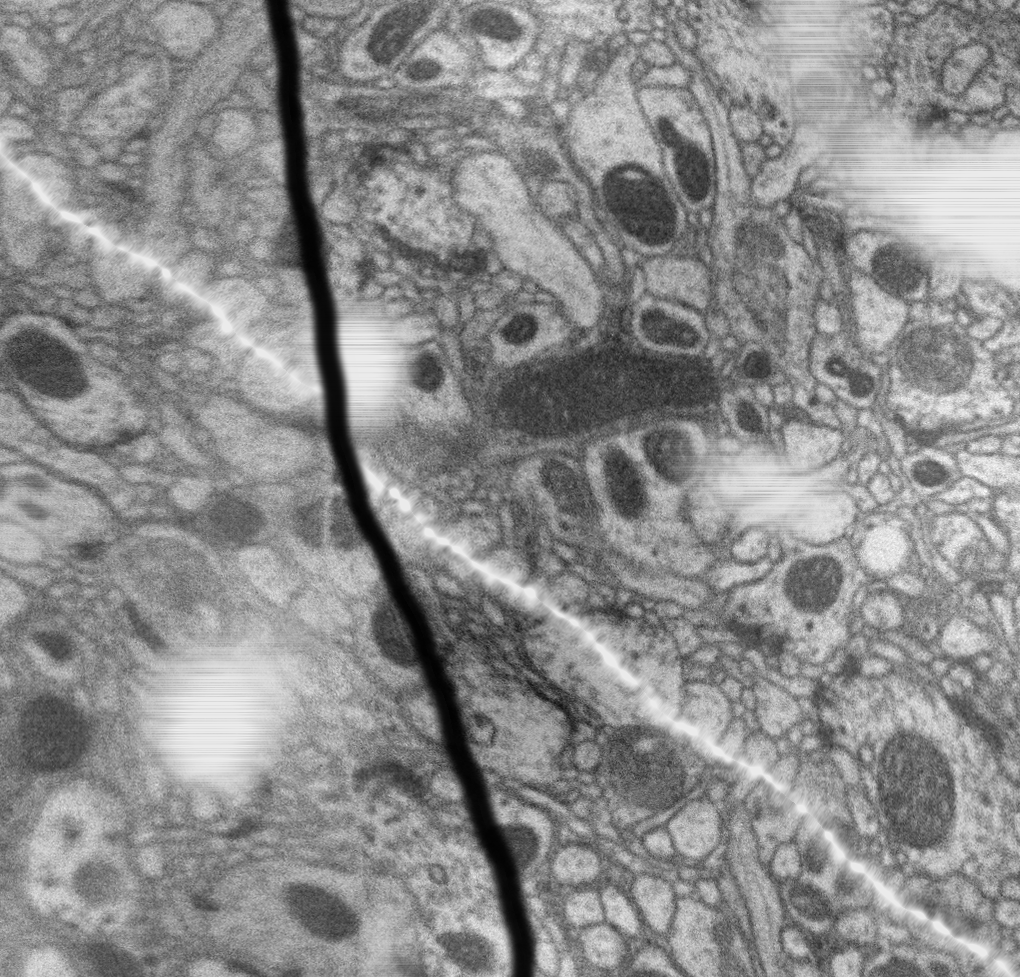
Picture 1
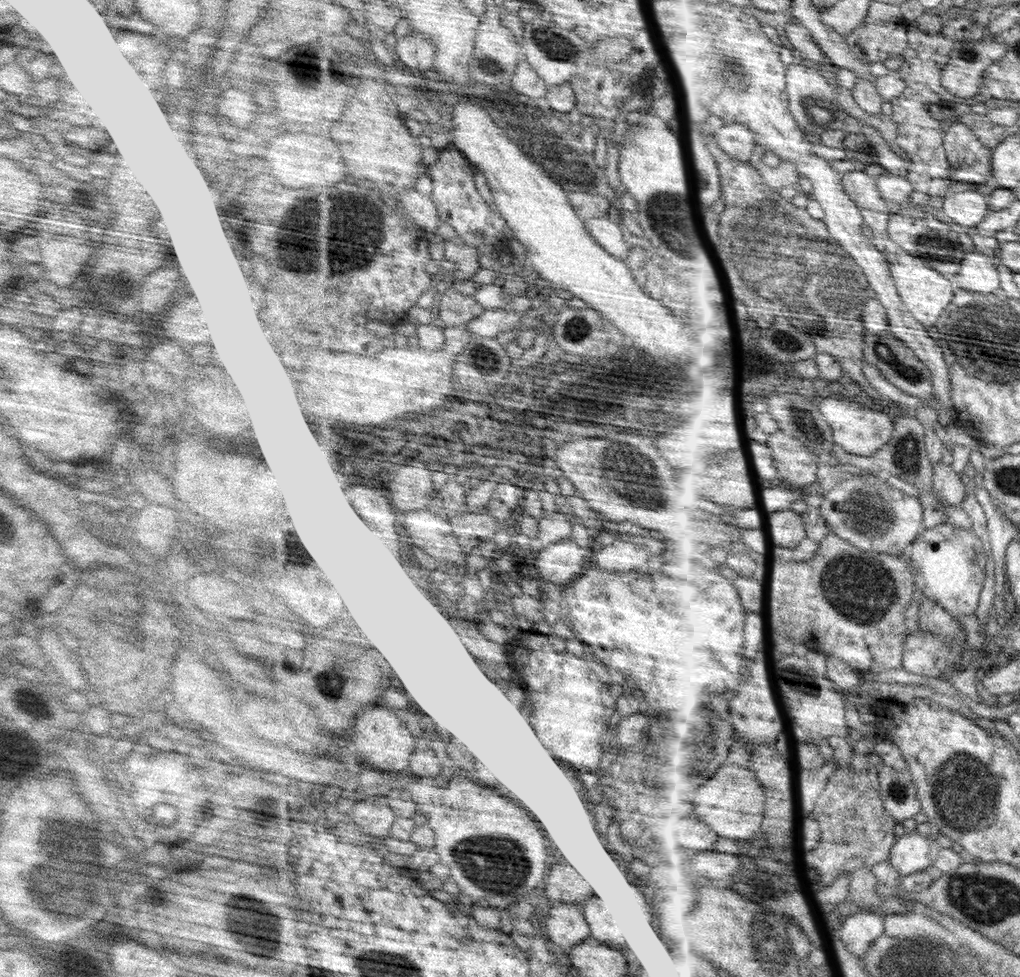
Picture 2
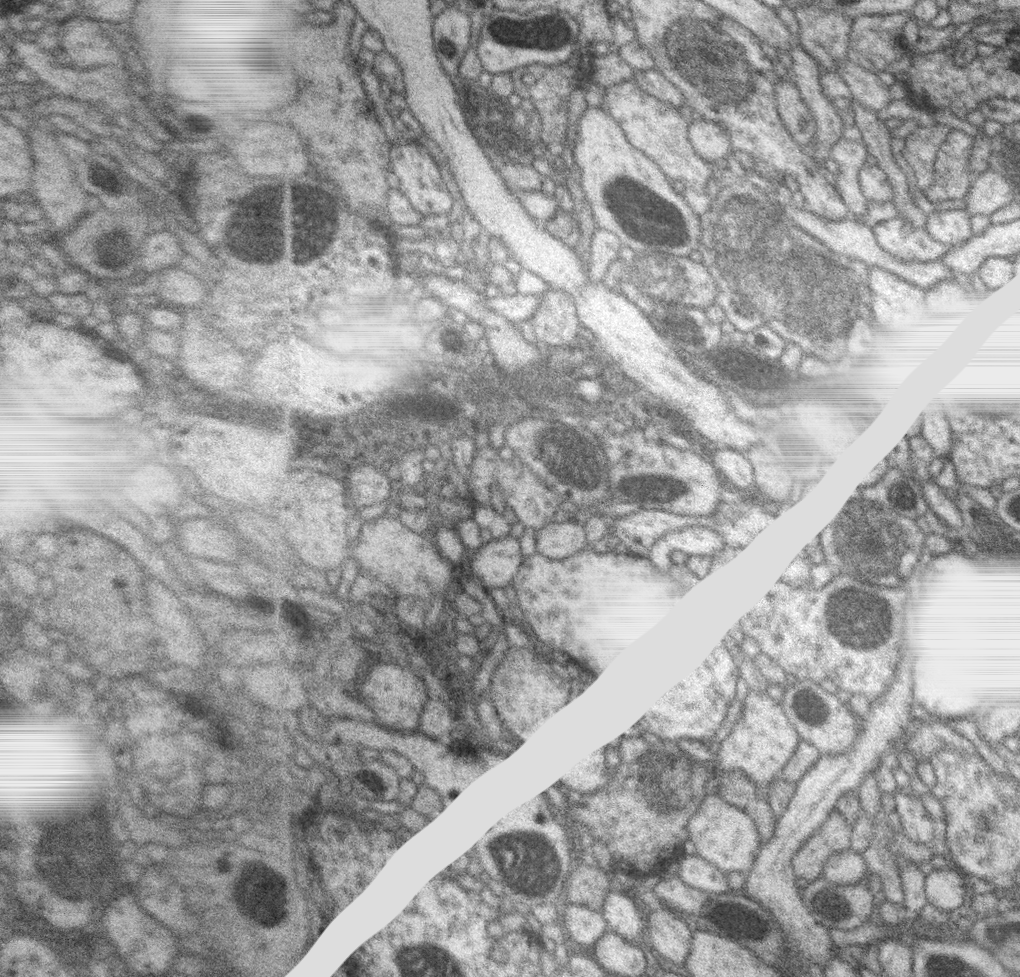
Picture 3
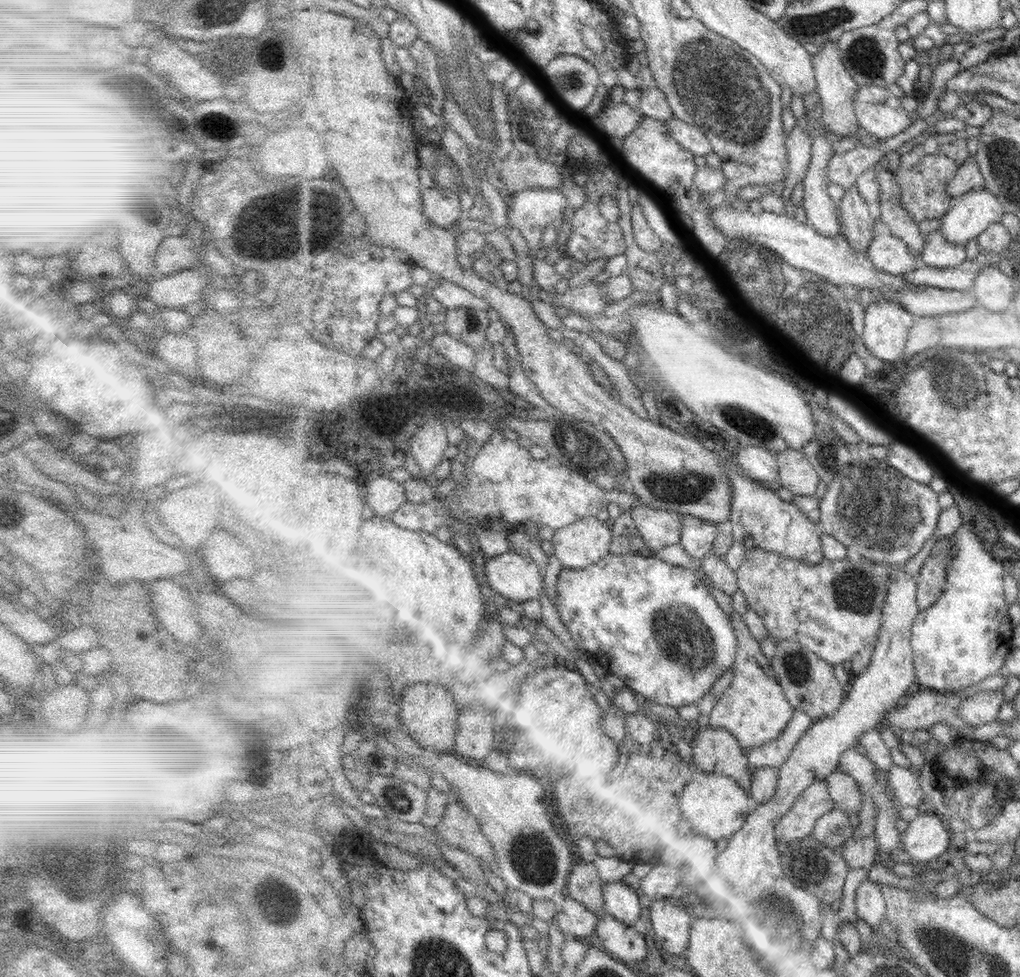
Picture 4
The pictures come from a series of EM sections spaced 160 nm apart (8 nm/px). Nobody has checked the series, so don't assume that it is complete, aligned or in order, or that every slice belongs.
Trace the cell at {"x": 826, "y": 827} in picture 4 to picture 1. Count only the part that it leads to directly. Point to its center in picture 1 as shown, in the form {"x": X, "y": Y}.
{"x": 787, "y": 865}

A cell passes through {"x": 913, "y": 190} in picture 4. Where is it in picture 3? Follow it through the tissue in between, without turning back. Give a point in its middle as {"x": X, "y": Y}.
{"x": 954, "y": 177}

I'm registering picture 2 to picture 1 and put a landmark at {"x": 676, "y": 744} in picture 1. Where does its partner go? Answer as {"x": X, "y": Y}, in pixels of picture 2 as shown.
{"x": 705, "y": 708}

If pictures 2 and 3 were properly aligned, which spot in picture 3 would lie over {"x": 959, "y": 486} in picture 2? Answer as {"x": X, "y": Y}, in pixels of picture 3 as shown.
{"x": 950, "y": 516}

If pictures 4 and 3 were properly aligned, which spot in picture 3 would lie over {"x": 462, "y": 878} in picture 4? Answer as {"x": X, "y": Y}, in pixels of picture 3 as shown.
{"x": 468, "y": 892}

